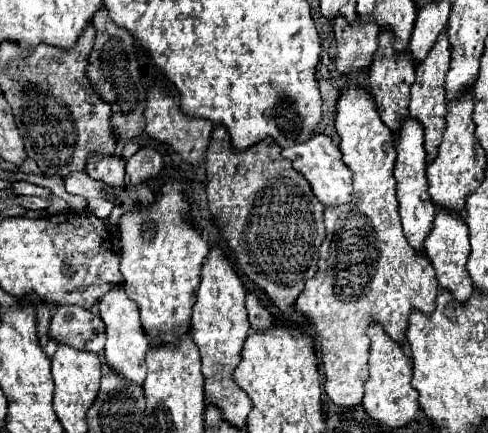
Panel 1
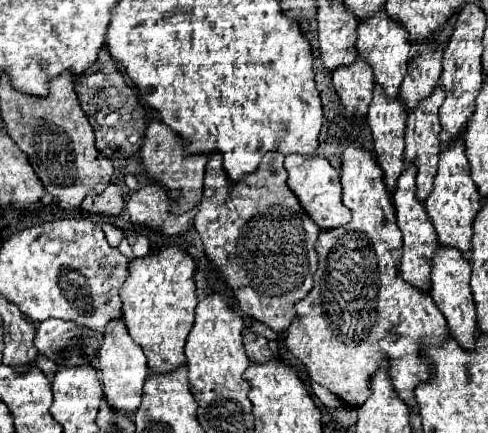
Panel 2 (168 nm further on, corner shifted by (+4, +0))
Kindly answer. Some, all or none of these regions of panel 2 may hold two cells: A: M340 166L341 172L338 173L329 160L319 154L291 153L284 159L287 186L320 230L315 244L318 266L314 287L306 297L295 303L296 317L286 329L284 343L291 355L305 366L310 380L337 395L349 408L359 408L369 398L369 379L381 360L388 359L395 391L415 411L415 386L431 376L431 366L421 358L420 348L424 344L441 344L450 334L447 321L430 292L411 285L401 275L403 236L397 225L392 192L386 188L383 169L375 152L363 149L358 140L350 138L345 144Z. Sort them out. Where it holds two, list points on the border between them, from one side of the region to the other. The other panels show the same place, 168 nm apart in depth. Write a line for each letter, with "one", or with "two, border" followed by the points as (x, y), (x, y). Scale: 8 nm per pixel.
A: two, border (340, 173), (341, 200), (349, 211), (349, 220), (340, 226), (320, 230)

